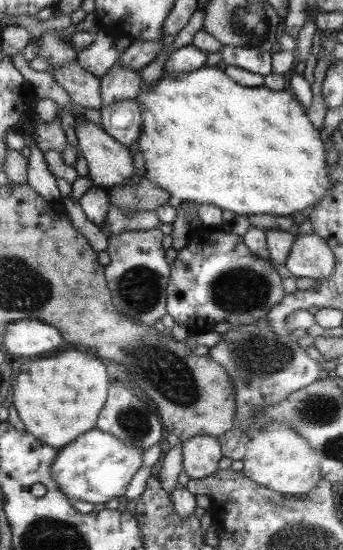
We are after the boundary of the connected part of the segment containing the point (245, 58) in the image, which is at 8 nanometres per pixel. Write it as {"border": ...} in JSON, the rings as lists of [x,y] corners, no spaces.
{"border":[[[221,46],[219,49],[221,61],[227,66],[245,69],[248,72],[256,73],[262,78],[271,73],[271,54],[261,50]]]}

